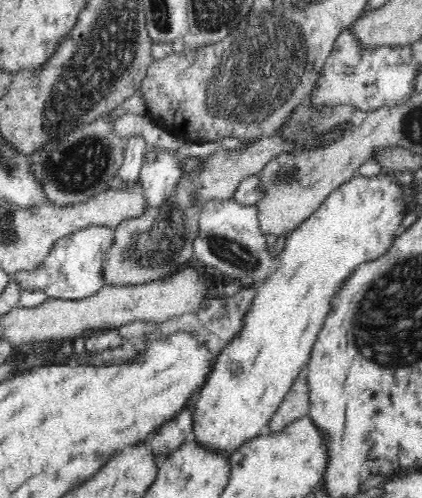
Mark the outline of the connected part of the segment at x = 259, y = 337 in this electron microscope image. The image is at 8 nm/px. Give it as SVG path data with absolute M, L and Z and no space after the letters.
M388 173L366 177L356 174L331 192L316 212L288 234L276 270L268 279L256 283L257 295L245 315L244 331L220 351L206 387L202 388L200 398L192 403L191 440L196 446L216 455L231 453L247 440L257 437L262 428L269 424L271 416L292 388L294 379L306 369L316 338L322 330L327 312L330 312L331 300L340 285L360 263L382 256L398 236L396 229L406 215L403 204L399 202L400 196L402 189L395 175Z

